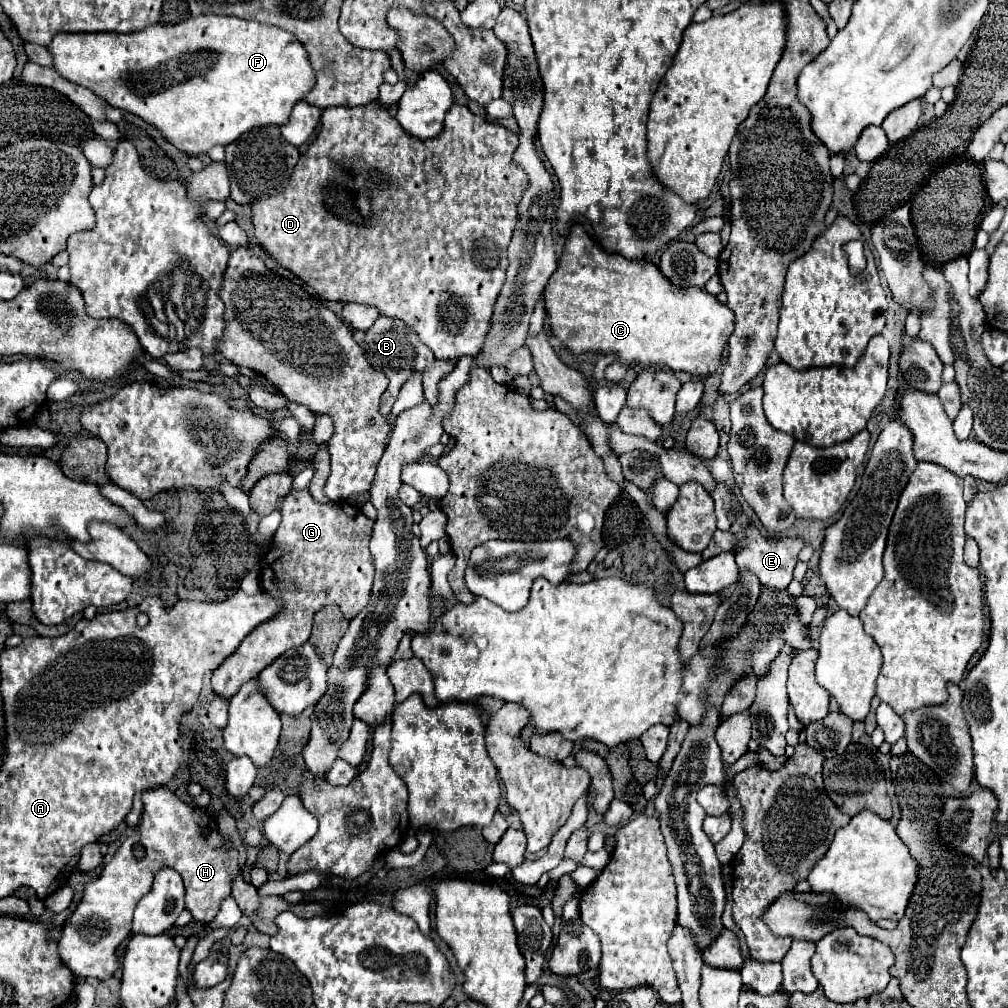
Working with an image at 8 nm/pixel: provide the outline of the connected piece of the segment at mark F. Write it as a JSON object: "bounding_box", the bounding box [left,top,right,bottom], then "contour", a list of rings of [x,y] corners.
{"bounding_box":[49,15,315,155],"contour":[[[199,15],[199,17],[189,17],[183,19],[175,25],[149,25],[141,31],[135,33],[57,33],[49,45],[49,51],[53,55],[53,69],[63,75],[67,81],[73,81],[77,85],[83,85],[103,97],[111,107],[119,107],[123,111],[129,111],[147,123],[155,125],[177,149],[189,153],[189,155],[203,155],[207,153],[213,145],[229,145],[233,143],[239,135],[255,129],[255,127],[267,127],[267,125],[285,125],[289,121],[293,103],[299,103],[305,99],[305,95],[313,89],[315,85],[315,71],[313,65],[309,63],[309,55],[305,47],[285,29],[275,27],[275,25],[263,25],[257,21],[245,21],[237,17],[221,17],[221,15]]]}

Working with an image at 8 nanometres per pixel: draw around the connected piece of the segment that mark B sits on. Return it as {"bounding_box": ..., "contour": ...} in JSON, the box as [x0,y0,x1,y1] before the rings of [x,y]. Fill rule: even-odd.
{"bounding_box":[365,315,435,415],"contour":[[[379,315],[379,319],[373,323],[371,329],[365,331],[365,357],[373,369],[383,371],[389,379],[389,387],[381,397],[381,415],[389,415],[391,407],[401,391],[401,387],[407,383],[413,371],[423,373],[429,365],[433,365],[435,357],[433,351],[417,337],[417,333],[407,327],[401,319],[391,319],[387,315]]]}

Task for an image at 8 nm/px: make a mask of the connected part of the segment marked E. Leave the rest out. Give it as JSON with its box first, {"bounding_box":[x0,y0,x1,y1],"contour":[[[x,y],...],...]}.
{"bounding_box":[735,525,803,589],"contour":[[[747,525],[745,527],[745,545],[735,551],[735,563],[739,569],[745,569],[749,573],[753,573],[763,587],[769,589],[787,589],[787,585],[793,579],[793,567],[797,565],[797,553],[803,549],[803,541],[801,539],[765,539],[761,535],[761,531],[755,525]]]}

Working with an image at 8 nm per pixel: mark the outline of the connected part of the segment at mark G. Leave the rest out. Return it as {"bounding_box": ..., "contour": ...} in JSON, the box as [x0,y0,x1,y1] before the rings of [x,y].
{"bounding_box":[211,489,375,697],"contour":[[[307,489],[293,491],[287,495],[285,505],[281,509],[283,521],[279,529],[273,535],[273,547],[263,555],[261,559],[261,589],[269,597],[277,597],[281,601],[281,607],[277,615],[271,619],[263,621],[259,627],[255,627],[237,647],[233,655],[229,655],[215,671],[211,677],[211,685],[217,695],[221,697],[233,697],[243,683],[249,679],[255,679],[273,659],[283,655],[289,649],[297,649],[309,639],[311,635],[311,625],[313,625],[313,615],[323,609],[329,603],[335,603],[341,607],[343,617],[351,621],[357,617],[369,603],[371,599],[371,579],[373,579],[373,563],[369,555],[369,541],[371,533],[375,527],[375,521],[365,517],[355,505],[349,505],[345,501],[329,501],[329,503],[319,503],[311,497]]]}

